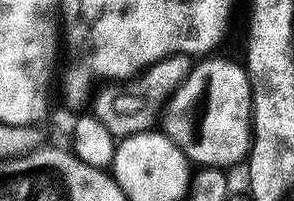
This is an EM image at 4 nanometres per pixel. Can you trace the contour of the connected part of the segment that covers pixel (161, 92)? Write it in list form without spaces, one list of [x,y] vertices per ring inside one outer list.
[[[176,54],[164,58],[142,75],[137,77],[138,89],[135,92],[122,92],[114,96],[113,87],[106,89],[100,96],[95,95],[92,100],[92,114],[114,135],[115,138],[135,136],[141,132],[149,132],[159,123],[164,109],[169,104],[174,92],[186,81],[188,74],[194,68],[195,61],[184,54]]]

